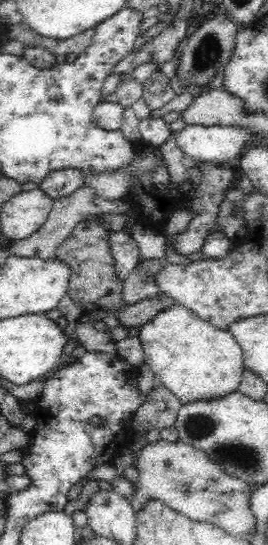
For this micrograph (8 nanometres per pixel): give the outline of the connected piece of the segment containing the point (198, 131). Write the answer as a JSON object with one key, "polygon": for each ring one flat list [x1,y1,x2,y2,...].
{"polygon":[[187,125,177,132,176,145,196,164,223,164,241,152,249,133,239,126]]}

